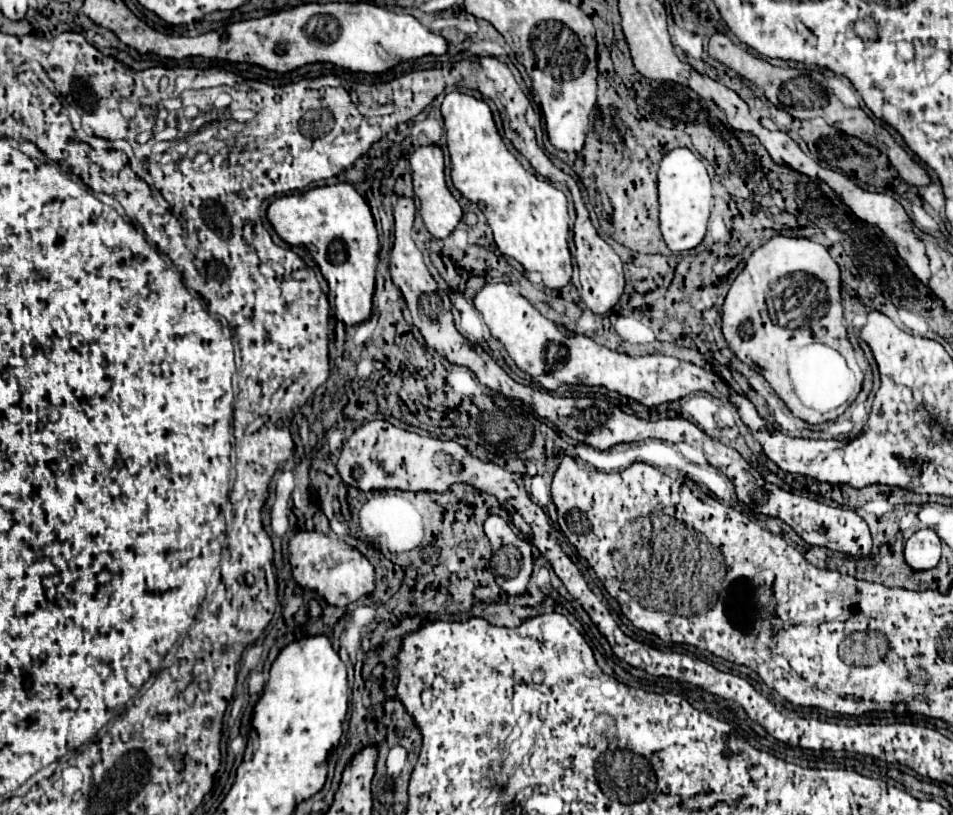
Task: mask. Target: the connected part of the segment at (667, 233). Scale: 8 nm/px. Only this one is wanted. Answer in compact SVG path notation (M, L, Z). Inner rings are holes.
M686 147L674 149L664 155L658 169L658 195L660 195L660 231L672 251L694 249L706 235L706 221L710 217L712 185L704 163Z

